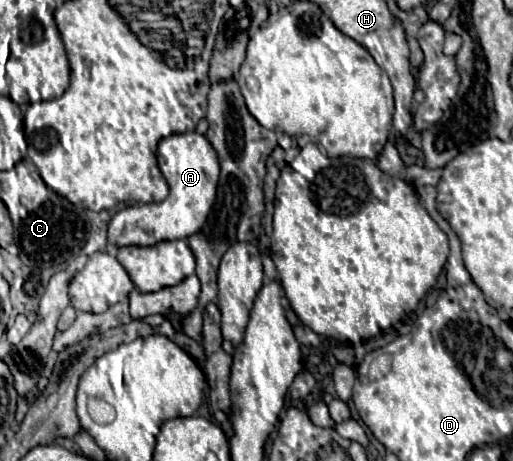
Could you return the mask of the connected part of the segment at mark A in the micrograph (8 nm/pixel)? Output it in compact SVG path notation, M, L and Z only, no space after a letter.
M197 132L173 134L159 142L159 168L171 188L169 196L159 204L141 204L117 212L107 230L107 240L113 246L153 246L161 240L183 240L197 234L215 202L219 162L215 150L205 136Z

